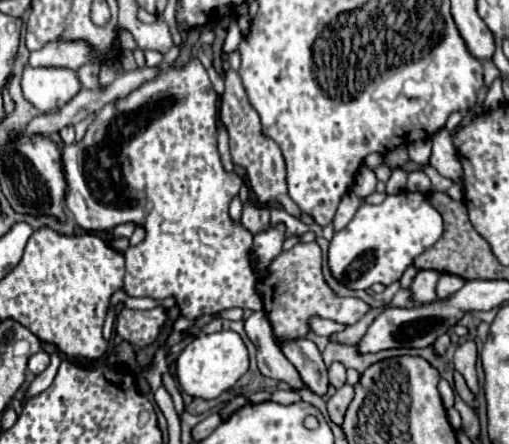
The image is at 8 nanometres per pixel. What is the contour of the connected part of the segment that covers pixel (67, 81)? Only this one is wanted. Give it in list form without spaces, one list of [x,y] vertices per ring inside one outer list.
[[[25,65],[21,87],[25,99],[35,105],[39,111],[59,111],[65,103],[69,103],[81,89],[81,83],[71,69],[45,71]]]

